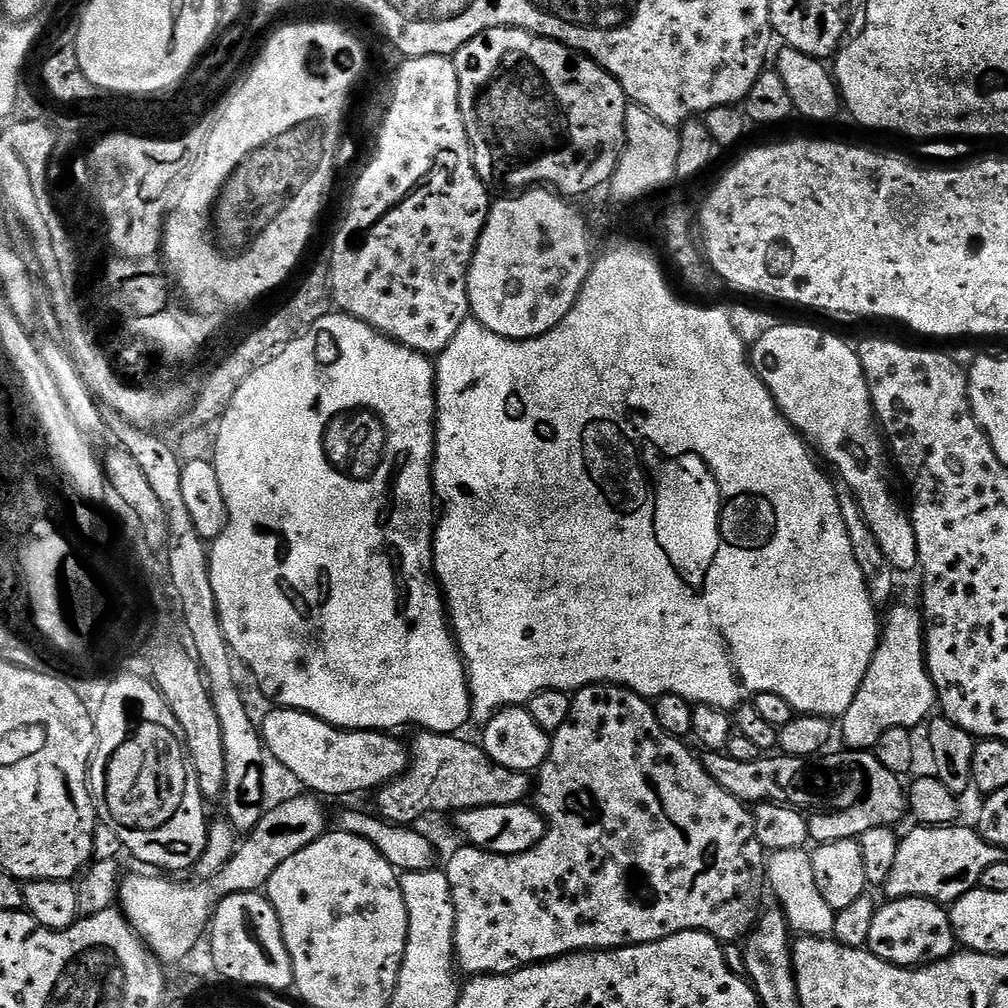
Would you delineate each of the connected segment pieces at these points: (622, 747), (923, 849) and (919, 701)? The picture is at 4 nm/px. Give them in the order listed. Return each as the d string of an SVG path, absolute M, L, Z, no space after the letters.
M591 684L579 689L572 696L570 718L566 718L566 722L562 722L559 730L551 733L551 738L552 745L548 751L546 762L538 769L538 775L534 780L534 807L544 816L547 828L542 842L538 842L538 846L534 846L517 856L499 856L493 852L484 852L481 848L463 846L464 848L458 849L449 858L448 865L446 865L450 890L452 891L452 901L454 902L454 914L456 915L456 921L454 922L454 946L456 947L456 963L459 971L461 973L468 972L467 975L469 977L505 976L511 972L517 972L519 968L528 968L531 964L543 964L546 960L557 960L559 956L568 956L571 952L598 952L609 948L629 948L635 944L658 942L662 938L673 936L679 932L709 932L711 936L715 936L721 942L736 942L741 938L747 937L758 919L758 913L761 911L760 891L763 888L765 891L766 888L766 849L762 846L762 842L758 842L756 817L750 811L749 805L743 804L738 798L734 798L734 794L726 794L726 790L722 790L722 786L718 786L714 782L714 778L710 778L710 774L706 774L703 759L699 755L695 756L684 745L687 743L681 737L666 734L666 730L662 730L662 726L658 726L655 707L645 697L639 696L637 692L632 692L628 688L623 688L620 684Z
M931 826L913 827L913 832L900 836L898 854L894 854L894 866L882 885L882 892L888 900L901 900L907 896L917 896L935 900L941 906L950 906L962 894L977 887L989 866L1006 859L1005 849L994 846L981 838L975 827Z
M896 602L887 612L888 617L882 620L880 643L876 645L876 653L866 670L866 678L862 678L862 686L858 686L854 702L850 702L850 710L846 710L842 718L844 740L848 743L845 745L852 750L875 749L878 738L882 738L886 730L916 730L920 723L921 727L933 715L938 704L936 687L928 672L921 609Z

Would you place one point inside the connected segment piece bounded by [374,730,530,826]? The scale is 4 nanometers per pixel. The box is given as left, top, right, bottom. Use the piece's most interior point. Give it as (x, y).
(445, 773)

